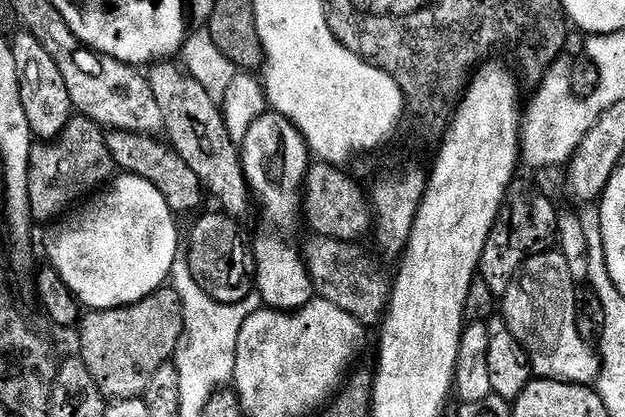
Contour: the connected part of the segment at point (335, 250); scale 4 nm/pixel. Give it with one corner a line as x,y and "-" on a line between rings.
313,234
309,238
301,244
300,253
315,296
333,303
360,322
365,322
367,315
379,316
387,308
390,287
382,278
372,276
372,267
361,246
328,236

